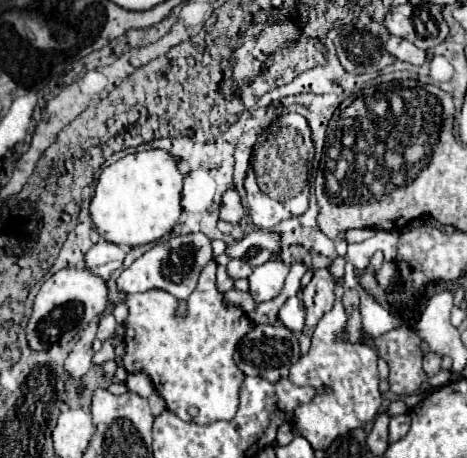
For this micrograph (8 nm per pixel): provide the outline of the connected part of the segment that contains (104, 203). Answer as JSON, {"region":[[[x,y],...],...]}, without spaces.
{"region":[[[144,150],[128,154],[106,166],[96,182],[90,202],[90,218],[96,232],[118,246],[140,246],[170,234],[182,214],[182,180],[176,158],[164,150]]]}

